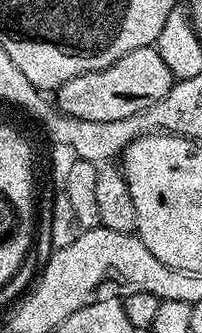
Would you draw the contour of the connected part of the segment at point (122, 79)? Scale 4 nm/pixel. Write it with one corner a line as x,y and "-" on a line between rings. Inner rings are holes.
149,46
130,50
130,54
122,54
118,62
102,70
90,70
86,74
78,74
78,78
62,82
60,88
55,89
54,104
63,115
86,122
118,122
166,98
173,83
170,66
166,66
162,54
155,46

